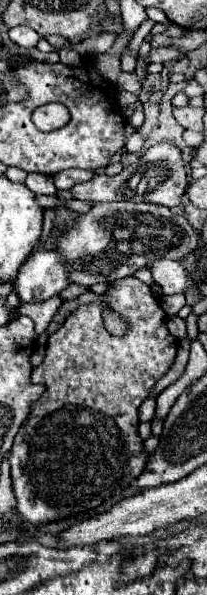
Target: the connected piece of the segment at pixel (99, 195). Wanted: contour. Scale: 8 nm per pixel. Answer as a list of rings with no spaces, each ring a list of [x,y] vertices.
[[[159,143],[151,147],[145,155],[139,157],[133,165],[123,169],[119,175],[95,175],[87,183],[73,185],[71,197],[85,201],[85,203],[99,203],[99,201],[121,201],[121,199],[139,199],[143,203],[157,203],[165,207],[177,207],[181,205],[181,199],[185,195],[187,187],[187,175],[185,167],[181,163],[181,151],[175,149],[171,143]]]

